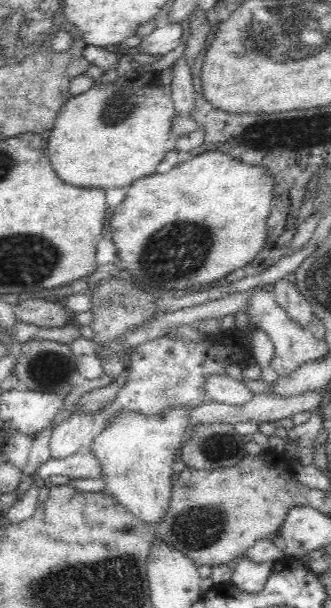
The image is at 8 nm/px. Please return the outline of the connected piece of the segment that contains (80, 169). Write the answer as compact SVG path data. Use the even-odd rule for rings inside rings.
M94 80L84 93L70 95L66 103L58 109L52 129L46 133L50 163L64 183L78 187L100 187L106 190L110 187L126 187L137 179L154 174L156 165L170 150L167 141L171 135L172 120L175 116L171 85L160 82L144 86L144 95L138 97L134 111L126 119L118 119L118 121L112 119L106 121L106 101L110 101L114 95L112 89L108 91L108 86L114 86L114 82L101 83Z

